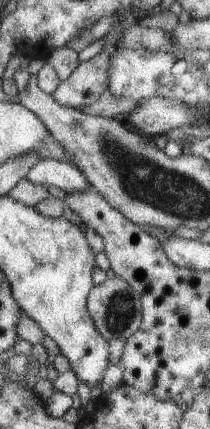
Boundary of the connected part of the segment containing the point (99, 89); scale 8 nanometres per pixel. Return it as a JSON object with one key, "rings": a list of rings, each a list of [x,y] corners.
{"rings":[[[112,48],[100,50],[90,60],[82,62],[70,72],[70,76],[60,81],[60,85],[51,96],[66,107],[78,109],[78,106],[88,106],[105,92],[108,92],[108,62]]]}

